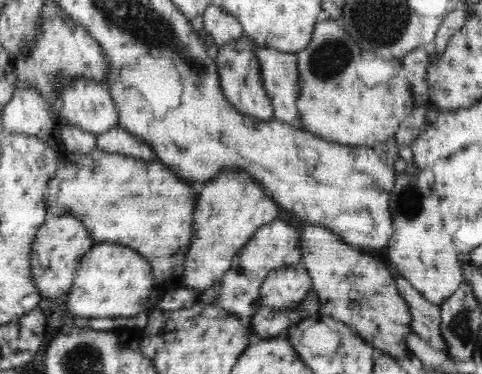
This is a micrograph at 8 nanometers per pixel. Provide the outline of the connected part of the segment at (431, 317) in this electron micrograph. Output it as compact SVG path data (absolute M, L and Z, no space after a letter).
M393 275L395 286L409 306L409 311L412 315L410 321L410 329L415 332L421 339L427 341L431 347L448 353L445 340L441 335L440 323L440 305L435 305L433 302L427 301L422 297L417 289L414 289L407 279Z

